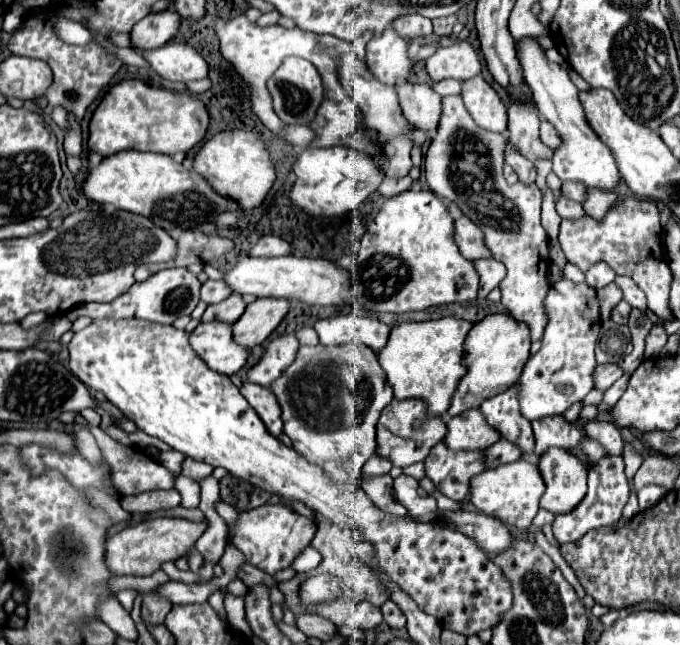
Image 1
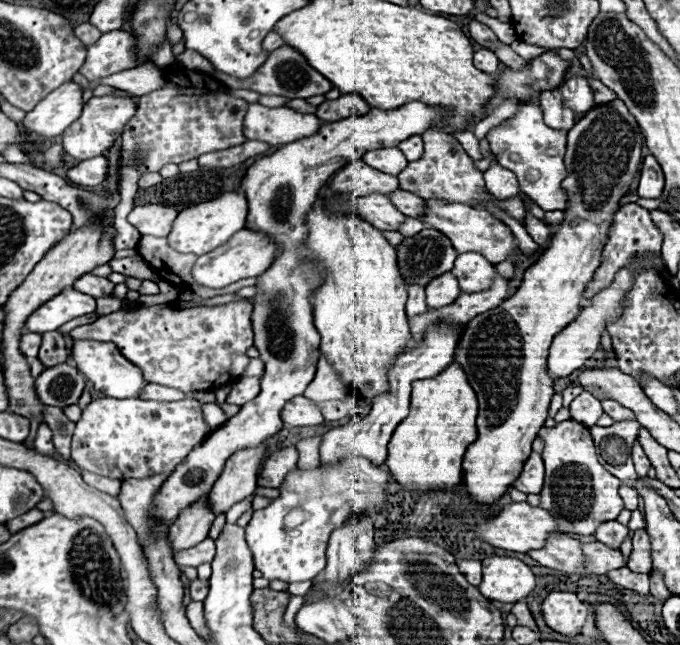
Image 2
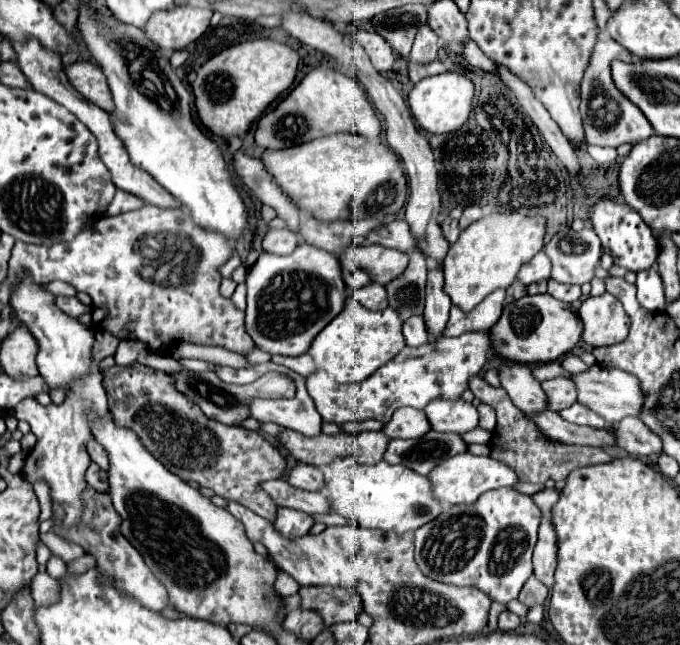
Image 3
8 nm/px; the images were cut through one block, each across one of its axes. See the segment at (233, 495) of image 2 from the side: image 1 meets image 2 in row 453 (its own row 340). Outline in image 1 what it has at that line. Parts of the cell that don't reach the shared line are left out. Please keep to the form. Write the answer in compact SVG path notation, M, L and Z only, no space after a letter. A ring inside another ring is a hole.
M258 298L248 304L246 312L232 326L236 342L242 342L244 348L262 344L290 312L290 300L286 298Z

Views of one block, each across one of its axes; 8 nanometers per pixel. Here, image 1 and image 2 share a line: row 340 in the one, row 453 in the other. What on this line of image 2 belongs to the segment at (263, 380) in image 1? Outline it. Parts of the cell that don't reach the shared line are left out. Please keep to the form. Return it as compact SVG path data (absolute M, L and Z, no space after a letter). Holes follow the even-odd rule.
M286 446L282 450L272 452L264 462L262 462L262 470L258 474L258 486L266 486L266 488L280 488L286 474L296 468L298 462L298 450L296 446Z

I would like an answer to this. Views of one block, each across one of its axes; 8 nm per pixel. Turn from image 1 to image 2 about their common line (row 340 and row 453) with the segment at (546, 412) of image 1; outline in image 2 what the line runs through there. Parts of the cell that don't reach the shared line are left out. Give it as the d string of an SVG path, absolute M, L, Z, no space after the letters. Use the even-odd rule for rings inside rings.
M570 418L554 428L544 426L538 436L544 442L542 460L546 464L546 482L540 492L540 506L554 516L560 530L564 534L592 536L596 526L616 520L616 516L624 510L622 498L618 496L620 482L598 462L596 446L588 428Z

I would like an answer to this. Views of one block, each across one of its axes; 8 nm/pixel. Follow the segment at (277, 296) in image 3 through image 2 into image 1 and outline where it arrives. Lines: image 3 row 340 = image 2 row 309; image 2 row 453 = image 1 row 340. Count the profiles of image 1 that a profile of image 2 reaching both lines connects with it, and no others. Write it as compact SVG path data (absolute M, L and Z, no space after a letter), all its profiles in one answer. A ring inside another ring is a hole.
M200 322L190 342L212 370L226 376L242 370L250 358L250 350L232 338L232 326L226 322Z

